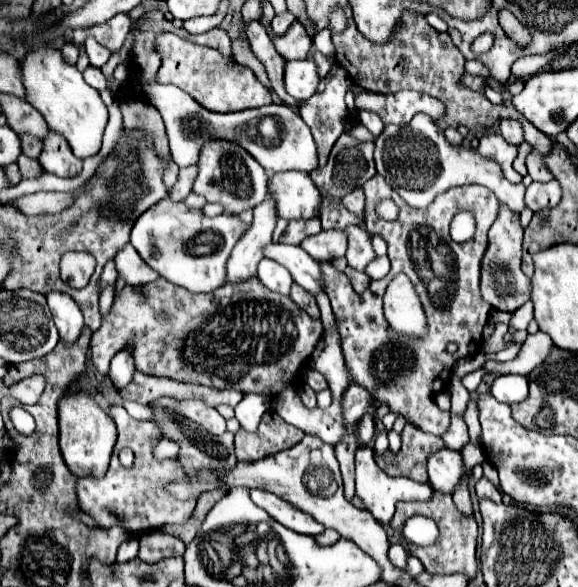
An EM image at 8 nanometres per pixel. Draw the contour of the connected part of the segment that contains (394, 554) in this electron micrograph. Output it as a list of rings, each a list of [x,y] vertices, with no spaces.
[[[390,545],[388,557],[390,557],[392,565],[396,565],[396,567],[400,567],[400,569],[406,567],[406,557],[408,557],[408,553],[406,553],[406,549],[404,549],[402,545]]]

